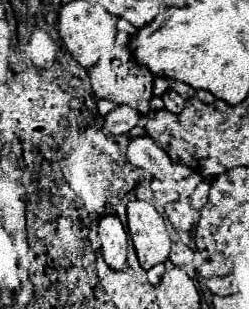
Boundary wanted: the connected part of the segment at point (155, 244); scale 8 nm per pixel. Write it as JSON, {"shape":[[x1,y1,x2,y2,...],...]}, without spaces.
{"shape":[[129,202,129,232,137,248,139,262,145,270,169,258,171,238,167,232,167,222,151,202]]}

